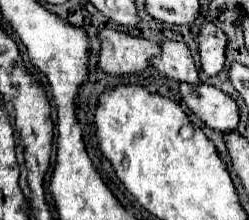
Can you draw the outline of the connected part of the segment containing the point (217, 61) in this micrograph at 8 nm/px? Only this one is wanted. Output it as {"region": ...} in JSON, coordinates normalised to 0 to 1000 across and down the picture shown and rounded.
{"region":[[[823,100],[799,155],[799,273],[831,345],[871,345],[904,300],[912,164],[863,109]]]}

